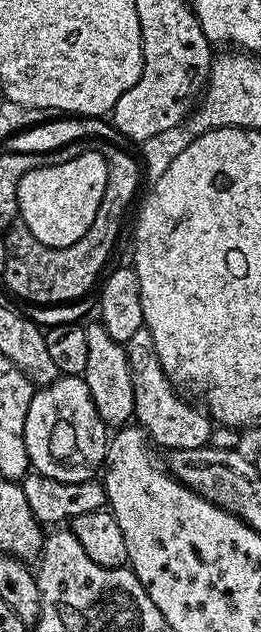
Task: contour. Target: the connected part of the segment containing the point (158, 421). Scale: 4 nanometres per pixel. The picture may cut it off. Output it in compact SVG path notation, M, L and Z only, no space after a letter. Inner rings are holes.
M147 328L137 330L133 338L125 345L129 374L133 378L134 423L142 428L152 445L160 444L163 450L197 450L208 447L213 421L202 407L189 404L177 391L171 379L161 370L161 358L157 358L157 350L153 346L153 334Z

